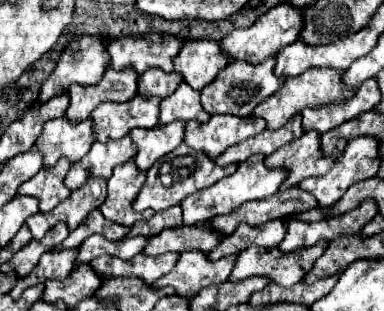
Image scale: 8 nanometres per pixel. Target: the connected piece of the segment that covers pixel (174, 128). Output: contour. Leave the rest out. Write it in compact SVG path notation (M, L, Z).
M184 121L172 125L156 125L152 129L132 129L128 135L136 145L134 163L140 171L148 171L152 163L176 149L184 141Z

